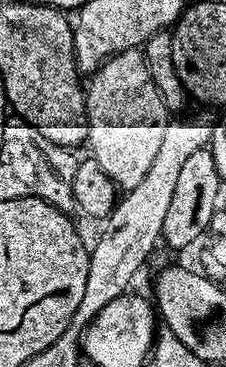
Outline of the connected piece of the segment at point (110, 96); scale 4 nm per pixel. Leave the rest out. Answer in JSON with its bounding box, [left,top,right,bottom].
[86,48,170,191]

